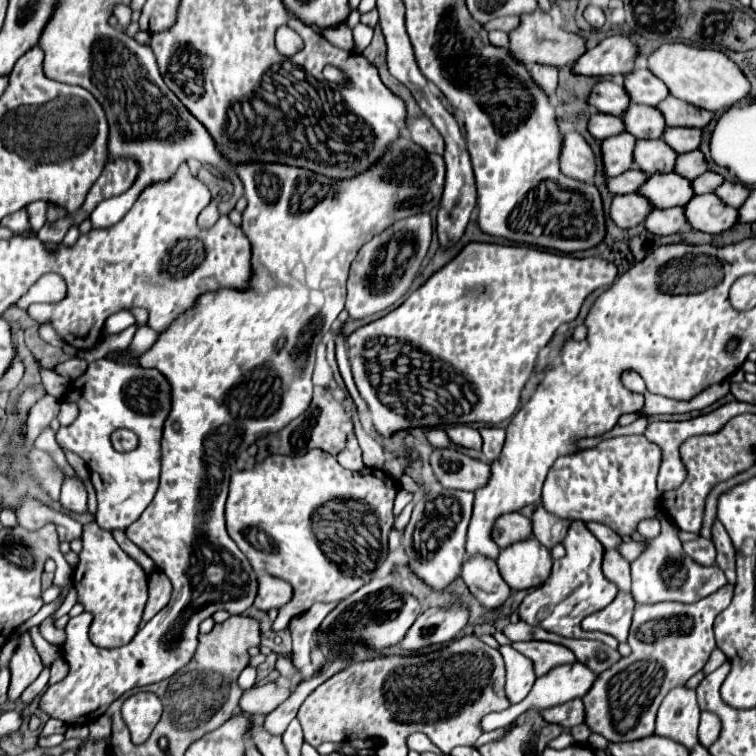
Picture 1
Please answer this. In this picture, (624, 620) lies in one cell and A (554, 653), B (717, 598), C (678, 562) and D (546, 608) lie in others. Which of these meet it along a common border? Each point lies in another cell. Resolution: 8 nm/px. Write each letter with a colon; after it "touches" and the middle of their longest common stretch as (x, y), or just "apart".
A: apart
B: touches (630, 623)
C: touches (633, 598)
D: touches (597, 630)

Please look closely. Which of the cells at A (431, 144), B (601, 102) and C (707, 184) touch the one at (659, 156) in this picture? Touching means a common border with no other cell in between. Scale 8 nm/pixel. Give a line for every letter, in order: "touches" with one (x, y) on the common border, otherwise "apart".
A: apart
B: apart
C: apart

